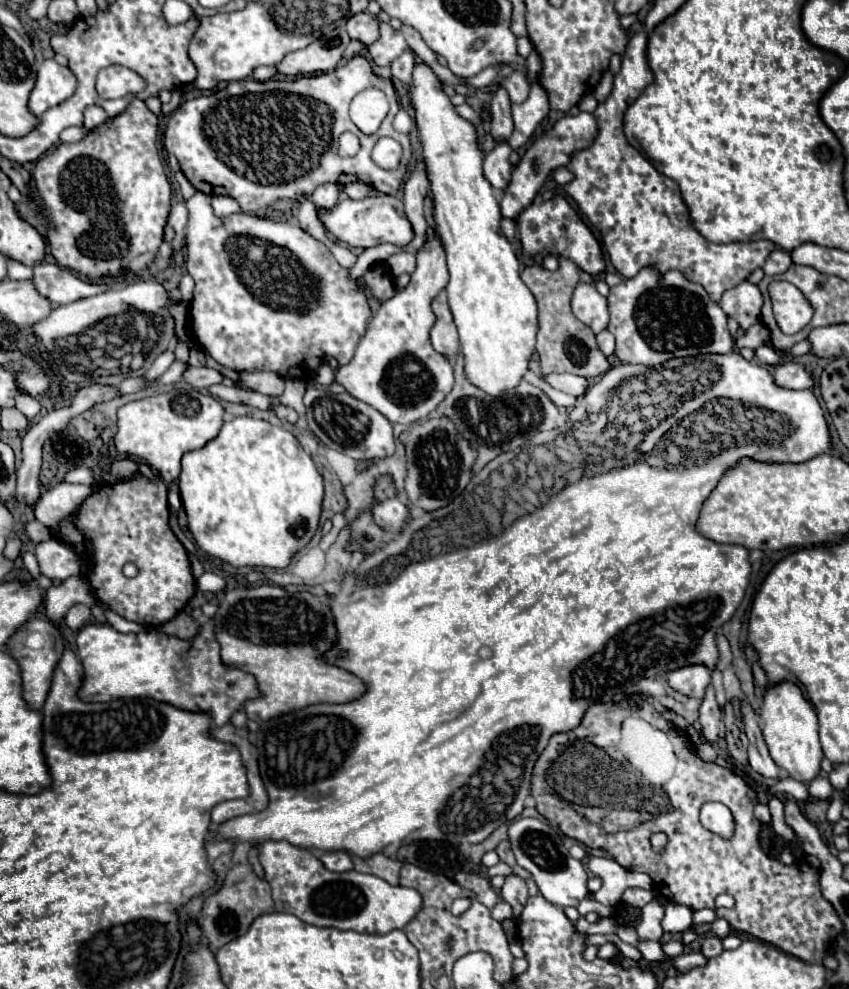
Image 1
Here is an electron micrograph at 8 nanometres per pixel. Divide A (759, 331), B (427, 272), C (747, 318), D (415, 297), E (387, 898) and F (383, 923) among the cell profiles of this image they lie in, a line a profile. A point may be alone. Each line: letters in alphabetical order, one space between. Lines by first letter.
A
B D
C
E F

